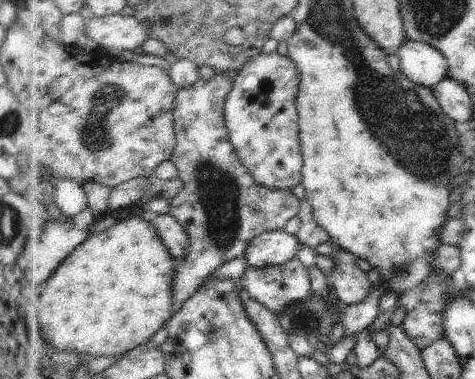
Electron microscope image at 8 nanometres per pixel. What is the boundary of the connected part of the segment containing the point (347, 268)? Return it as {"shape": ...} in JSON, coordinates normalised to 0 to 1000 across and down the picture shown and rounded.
{"shape":[[[714,678],[703,694],[703,718],[695,739],[722,810],[766,799],[783,778],[787,760],[783,741],[775,736],[779,720],[762,715],[749,689],[724,694]]]}

